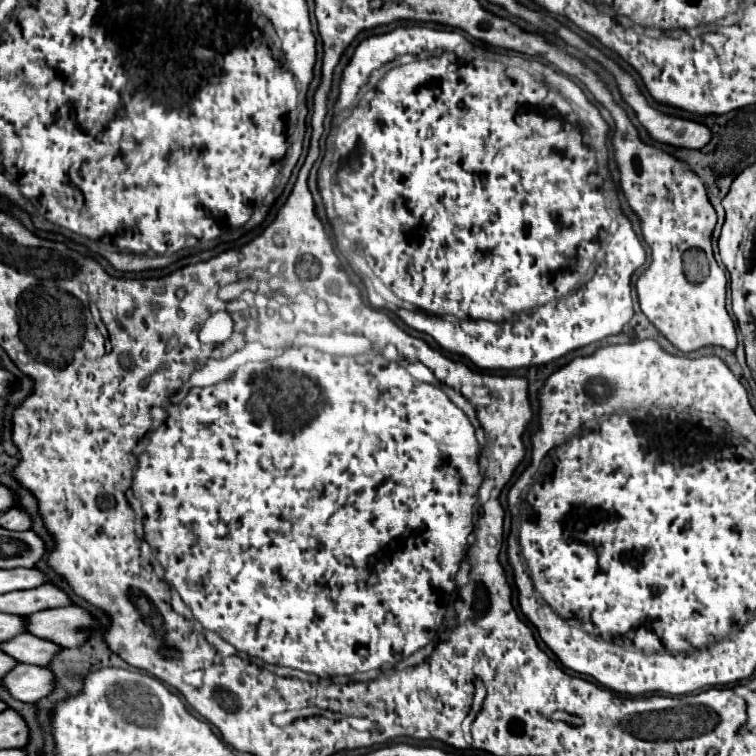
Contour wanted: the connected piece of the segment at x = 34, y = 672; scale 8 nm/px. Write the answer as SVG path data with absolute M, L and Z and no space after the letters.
M18 664L2 678L10 694L22 702L38 702L54 692L54 674L46 666Z

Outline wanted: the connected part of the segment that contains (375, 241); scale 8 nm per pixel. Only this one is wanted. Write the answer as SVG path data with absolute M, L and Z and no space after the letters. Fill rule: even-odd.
M412 24L368 36L356 46L342 72L340 98L333 111L334 115L342 113L342 118L334 120L334 130L326 140L326 156L318 170L318 188L322 192L324 180L330 180L334 214L342 220L342 234L352 242L356 253L350 265L362 278L371 306L392 310L406 326L432 336L444 350L464 356L482 370L518 370L548 364L572 350L620 334L632 320L632 274L646 262L646 250L638 240L632 222L621 210L618 185L610 177L607 146L610 126L600 116L596 104L590 102L582 88L568 76L554 72L550 66L536 60L514 58L514 64L508 64L506 60L494 58L482 48L472 46L454 30ZM379 68L385 68L386 72L380 80L373 80L371 75ZM444 316L458 318L458 324L446 322Z

